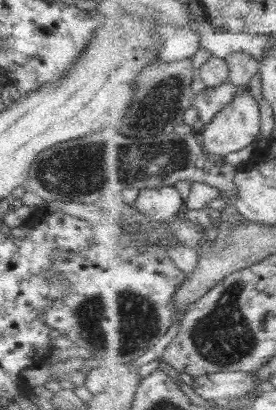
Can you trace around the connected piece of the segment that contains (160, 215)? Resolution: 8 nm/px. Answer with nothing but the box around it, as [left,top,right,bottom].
[130,186,186,220]

